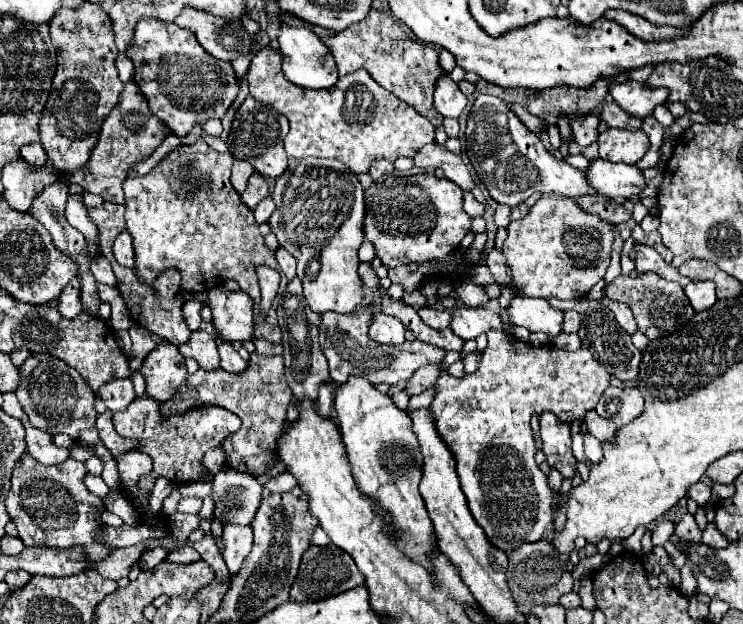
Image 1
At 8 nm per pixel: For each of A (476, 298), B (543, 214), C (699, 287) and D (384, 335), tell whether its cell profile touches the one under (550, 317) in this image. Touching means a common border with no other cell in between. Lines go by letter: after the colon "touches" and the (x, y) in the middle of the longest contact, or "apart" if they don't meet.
A: apart
B: touches (533, 296)
C: apart
D: apart

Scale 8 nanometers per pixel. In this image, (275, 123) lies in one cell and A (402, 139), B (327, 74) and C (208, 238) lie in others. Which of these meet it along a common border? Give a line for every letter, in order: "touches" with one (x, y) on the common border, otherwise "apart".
A: touches (281, 113)
B: apart
C: touches (232, 155)

